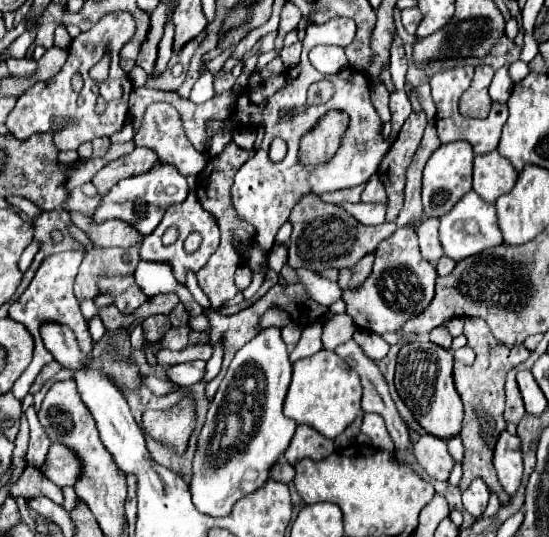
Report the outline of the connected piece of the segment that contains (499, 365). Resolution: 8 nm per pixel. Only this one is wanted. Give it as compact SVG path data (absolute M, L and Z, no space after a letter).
M465 318L463 334L468 339L468 346L476 353L475 362L471 366L455 362L453 366L453 380L455 388L465 406L465 418L461 428L461 440L465 446L465 460L463 460L463 480L459 484L465 490L473 478L481 478L487 488L499 498L501 506L511 502L511 496L501 488L495 468L493 468L493 448L497 444L497 436L505 430L503 410L505 410L505 376L511 368L519 366L529 358L529 350L525 346L507 348L501 344L489 330L487 323L481 318Z

